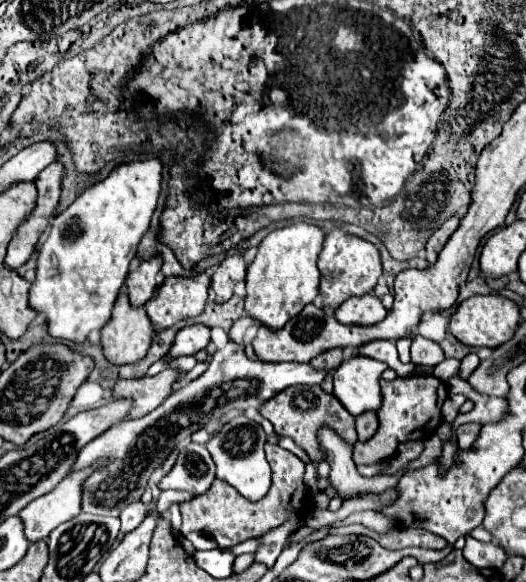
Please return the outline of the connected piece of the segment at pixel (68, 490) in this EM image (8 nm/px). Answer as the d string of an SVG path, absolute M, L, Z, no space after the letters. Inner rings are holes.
M101 458L101 460L97 460L93 466L69 474L69 476L67 476L61 484L57 484L57 488L51 490L49 494L45 494L45 496L41 496L41 498L29 502L29 504L19 512L19 516L21 516L21 520L23 520L23 524L25 524L27 540L29 540L29 542L45 540L45 538L51 534L51 530L55 530L59 524L63 524L63 522L75 518L77 514L81 514L81 494L83 494L83 484L85 484L85 480L87 480L93 472L97 472L101 466L105 466L105 464L109 464L109 462L111 462L109 458Z

